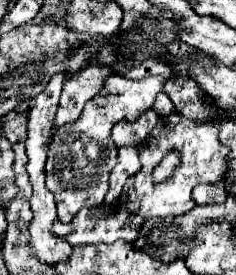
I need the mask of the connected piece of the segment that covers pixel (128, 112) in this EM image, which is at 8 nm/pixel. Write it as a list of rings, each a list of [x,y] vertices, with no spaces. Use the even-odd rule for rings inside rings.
[[[113,74],[106,79],[106,88],[90,99],[84,106],[80,118],[66,124],[54,134],[46,162],[46,186],[56,198],[58,220],[70,222],[84,206],[100,206],[108,192],[108,176],[116,166],[116,144],[110,138],[110,130],[122,118],[134,120],[148,108],[152,108],[158,92],[162,92],[162,78],[146,76],[142,80],[131,80]]]

